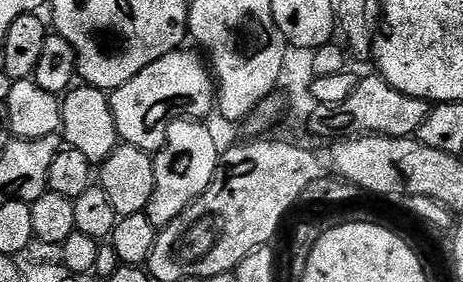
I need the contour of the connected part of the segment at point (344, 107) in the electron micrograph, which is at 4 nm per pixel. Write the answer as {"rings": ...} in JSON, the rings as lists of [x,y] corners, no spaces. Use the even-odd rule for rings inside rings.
{"rings":[[[378,74],[363,76],[355,93],[337,106],[324,104],[312,107],[307,124],[319,136],[334,141],[336,138],[358,138],[378,134],[381,136],[414,137],[429,111],[428,101],[418,100],[397,90]]]}

